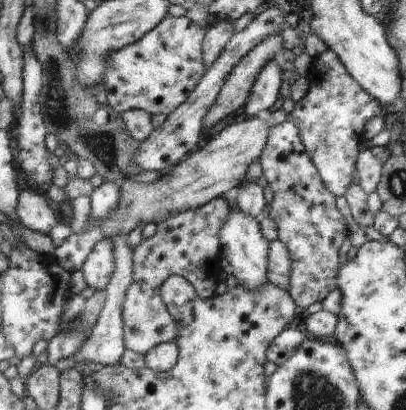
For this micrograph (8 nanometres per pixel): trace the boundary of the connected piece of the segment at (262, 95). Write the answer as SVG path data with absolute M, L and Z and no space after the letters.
M281 59L269 60L263 72L259 74L256 80L251 98L246 104L246 112L249 116L255 118L263 110L273 108L279 98L281 98L281 88L283 88L284 72L281 70L279 63Z

